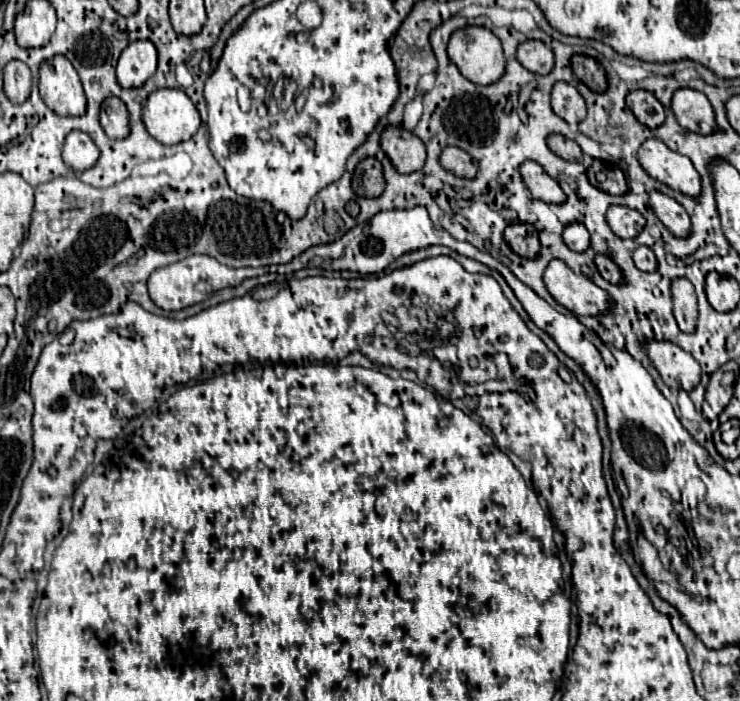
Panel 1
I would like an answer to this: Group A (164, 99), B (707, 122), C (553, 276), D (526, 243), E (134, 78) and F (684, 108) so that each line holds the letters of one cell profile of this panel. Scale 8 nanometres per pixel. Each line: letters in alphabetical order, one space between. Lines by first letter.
A
B F
C
D
E

